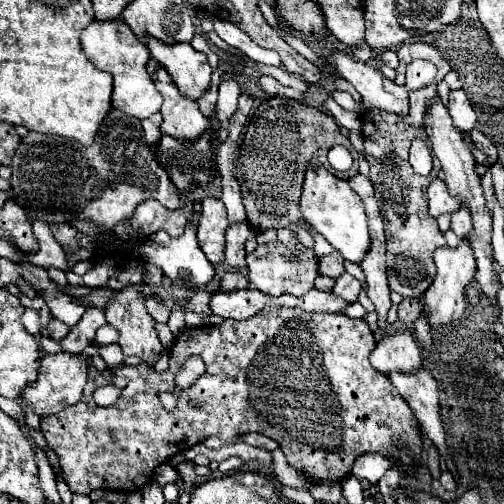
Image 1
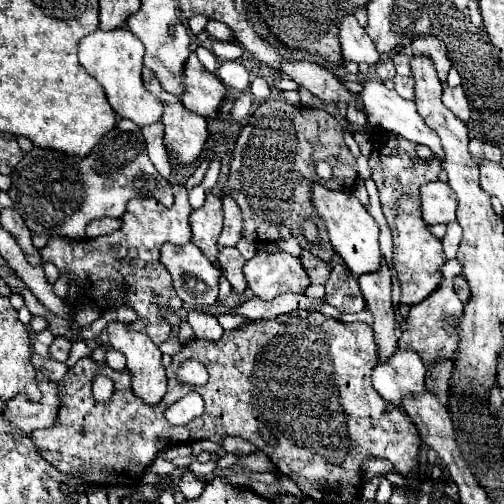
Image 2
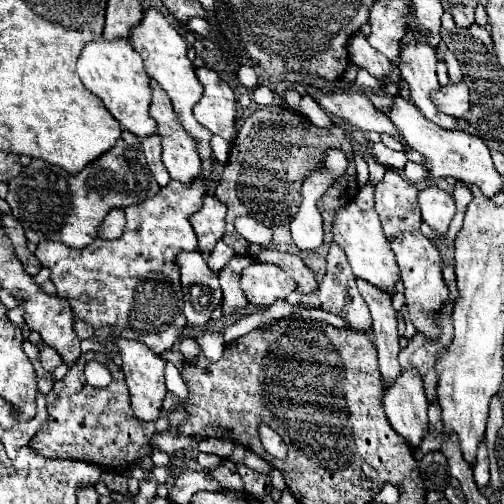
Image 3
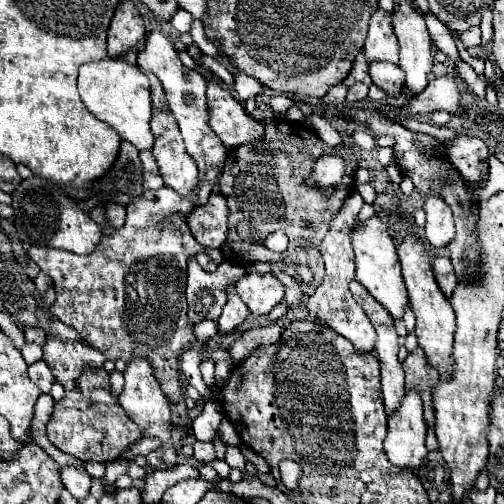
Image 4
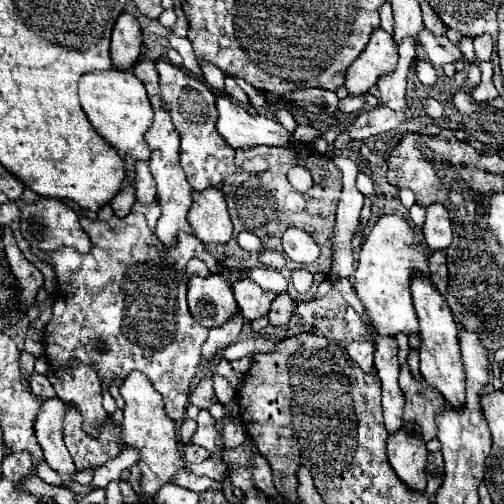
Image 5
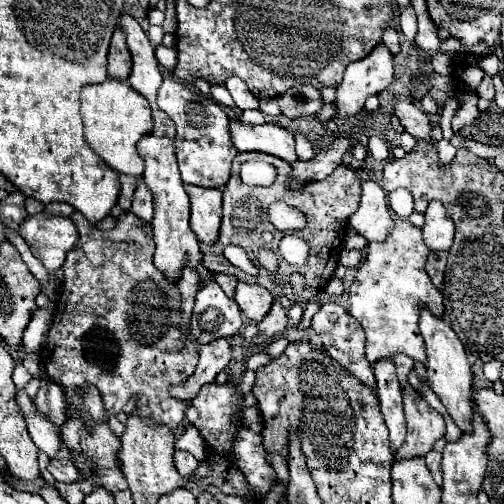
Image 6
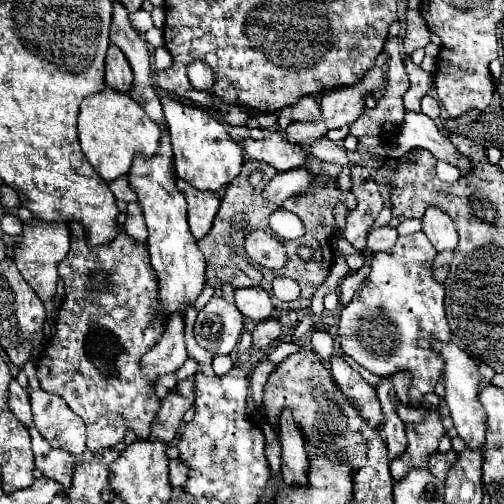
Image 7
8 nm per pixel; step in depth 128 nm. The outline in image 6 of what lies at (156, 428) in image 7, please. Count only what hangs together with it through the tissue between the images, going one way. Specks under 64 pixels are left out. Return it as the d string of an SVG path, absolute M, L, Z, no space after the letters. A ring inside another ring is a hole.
M212 340L212 344L200 346L200 362L198 362L194 374L186 380L186 384L174 386L170 394L176 396L178 400L190 402L198 394L202 384L214 382L216 374L222 372L232 358L230 342L232 340Z

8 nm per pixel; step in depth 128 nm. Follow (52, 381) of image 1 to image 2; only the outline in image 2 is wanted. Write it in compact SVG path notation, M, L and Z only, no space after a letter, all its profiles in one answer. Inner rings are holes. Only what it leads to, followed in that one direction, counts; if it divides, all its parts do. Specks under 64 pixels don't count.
M42 374L40 402L34 402L24 392L20 392L10 402L6 402L4 418L30 436L38 428L52 426L56 422L58 410L60 410L60 384L48 380L48 376Z

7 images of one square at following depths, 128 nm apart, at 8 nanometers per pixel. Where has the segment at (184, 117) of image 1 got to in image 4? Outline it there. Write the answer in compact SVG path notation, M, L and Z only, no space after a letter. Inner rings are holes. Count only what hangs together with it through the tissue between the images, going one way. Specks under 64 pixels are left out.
M148 74L148 78L150 78L150 84L152 84L152 88L150 88L152 90L152 120L150 120L150 128L152 128L152 134L156 138L152 152L154 152L156 162L160 166L160 174L164 178L164 184L174 188L180 196L188 196L196 188L196 184L198 184L196 162L192 162L192 158L184 150L184 140L182 140L178 124L176 124L176 120L174 120L170 108L168 108L164 90L160 88L160 80L154 74Z

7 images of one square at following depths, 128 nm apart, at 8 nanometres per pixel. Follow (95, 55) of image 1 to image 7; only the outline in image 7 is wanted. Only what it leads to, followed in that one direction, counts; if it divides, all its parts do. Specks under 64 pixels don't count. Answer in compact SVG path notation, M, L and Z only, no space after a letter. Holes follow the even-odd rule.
M104 88L102 92L96 92L82 100L78 116L78 138L88 162L106 182L112 182L130 172L136 152L142 152L146 156L156 154L160 128L148 118L144 108L140 108L140 102L132 100L126 92Z

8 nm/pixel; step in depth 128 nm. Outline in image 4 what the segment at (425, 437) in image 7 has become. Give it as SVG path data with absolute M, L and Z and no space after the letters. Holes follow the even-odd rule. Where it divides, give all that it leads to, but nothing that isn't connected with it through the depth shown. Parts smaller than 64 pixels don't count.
M416 348L408 354L408 358L402 362L406 372L406 388L414 388L420 392L424 402L424 420L426 424L434 424L434 406L432 406L432 388L440 380L440 374L436 368L432 368L426 360L426 354L422 348Z

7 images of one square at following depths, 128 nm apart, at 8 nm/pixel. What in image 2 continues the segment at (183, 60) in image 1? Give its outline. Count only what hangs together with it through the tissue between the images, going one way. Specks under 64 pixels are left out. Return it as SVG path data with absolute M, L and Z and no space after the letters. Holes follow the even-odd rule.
M190 52L190 58L184 64L184 76L180 78L184 78L184 96L180 96L182 104L204 118L216 118L226 88L218 76L210 74L200 64L196 52Z

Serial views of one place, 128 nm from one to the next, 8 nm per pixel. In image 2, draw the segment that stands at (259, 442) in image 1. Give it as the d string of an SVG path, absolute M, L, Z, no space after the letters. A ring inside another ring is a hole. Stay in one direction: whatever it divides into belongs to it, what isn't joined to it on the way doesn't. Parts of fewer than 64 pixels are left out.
M228 436L222 440L222 448L230 454L236 454L236 456L242 456L242 454L254 454L254 452L260 452L252 442L240 438L240 436Z

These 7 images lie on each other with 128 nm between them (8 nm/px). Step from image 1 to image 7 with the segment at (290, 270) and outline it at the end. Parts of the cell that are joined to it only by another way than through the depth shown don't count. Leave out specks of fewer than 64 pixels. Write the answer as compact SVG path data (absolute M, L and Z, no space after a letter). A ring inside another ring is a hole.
M262 286L252 288L238 288L236 290L236 308L250 320L262 322L264 318L270 318L274 312L274 306L270 302L270 294Z

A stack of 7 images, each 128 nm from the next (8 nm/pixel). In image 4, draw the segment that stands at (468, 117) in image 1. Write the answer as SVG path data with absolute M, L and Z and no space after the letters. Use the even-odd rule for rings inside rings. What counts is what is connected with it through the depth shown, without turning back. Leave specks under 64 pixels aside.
M448 72L436 80L432 80L426 90L422 90L418 96L412 98L408 106L408 116L414 114L430 114L434 110L446 110L448 114L456 114L460 110L460 88L458 88L458 76L454 72Z

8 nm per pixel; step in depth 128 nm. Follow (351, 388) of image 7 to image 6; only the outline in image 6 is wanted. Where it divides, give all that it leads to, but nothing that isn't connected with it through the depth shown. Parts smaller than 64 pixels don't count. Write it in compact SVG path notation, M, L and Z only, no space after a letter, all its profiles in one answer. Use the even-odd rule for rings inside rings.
M334 302L322 304L320 310L318 310L318 314L314 314L314 318L312 318L312 328L322 338L324 350L338 364L342 364L350 374L354 374L358 380L362 380L364 384L368 384L372 390L376 388L372 366L368 364L368 360L364 360L364 330L360 328L358 320L352 320L352 316L348 316L348 310L342 304L334 304Z

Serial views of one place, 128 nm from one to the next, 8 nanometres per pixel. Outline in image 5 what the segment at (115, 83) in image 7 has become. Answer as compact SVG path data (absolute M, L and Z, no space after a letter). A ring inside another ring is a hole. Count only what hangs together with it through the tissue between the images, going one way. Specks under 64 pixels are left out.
M122 12L112 30L110 58L112 58L114 68L126 70L134 62L138 62L140 52L142 52L142 38L144 36L142 36L136 16Z

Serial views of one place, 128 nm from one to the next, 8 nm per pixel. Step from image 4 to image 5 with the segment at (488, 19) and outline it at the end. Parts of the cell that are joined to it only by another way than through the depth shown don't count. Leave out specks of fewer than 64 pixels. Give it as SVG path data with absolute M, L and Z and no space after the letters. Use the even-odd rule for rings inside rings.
M482 34L478 38L474 38L474 50L476 50L476 58L478 60L490 60L492 54L492 36L490 34Z

